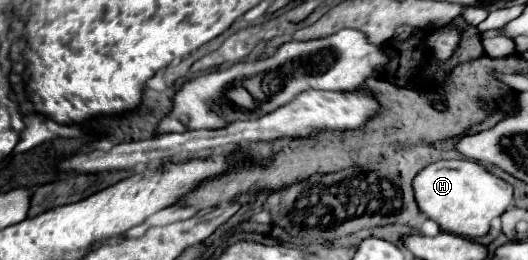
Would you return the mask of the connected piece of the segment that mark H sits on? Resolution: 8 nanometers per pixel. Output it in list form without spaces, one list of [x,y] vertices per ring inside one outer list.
[[[465,158],[428,164],[414,176],[412,190],[416,204],[420,204],[420,212],[426,218],[438,222],[440,230],[464,238],[484,236],[490,230],[490,220],[506,212],[512,204],[510,184],[484,170],[478,162]]]

